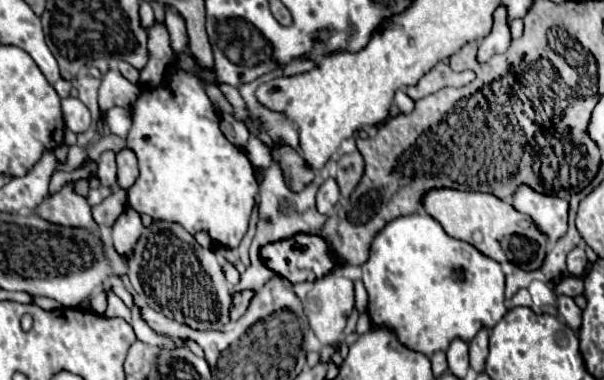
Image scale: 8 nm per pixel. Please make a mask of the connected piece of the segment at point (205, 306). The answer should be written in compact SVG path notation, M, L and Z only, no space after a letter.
M158 221L144 229L128 255L128 279L140 301L168 319L196 331L224 331L230 321L232 291L212 249L200 247L178 223Z

